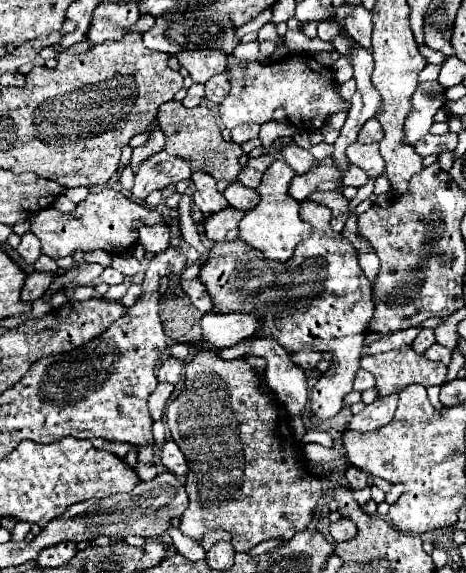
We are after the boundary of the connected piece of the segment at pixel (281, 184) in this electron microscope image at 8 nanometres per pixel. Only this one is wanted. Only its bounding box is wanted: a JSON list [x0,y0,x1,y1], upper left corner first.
[239,160,309,262]

